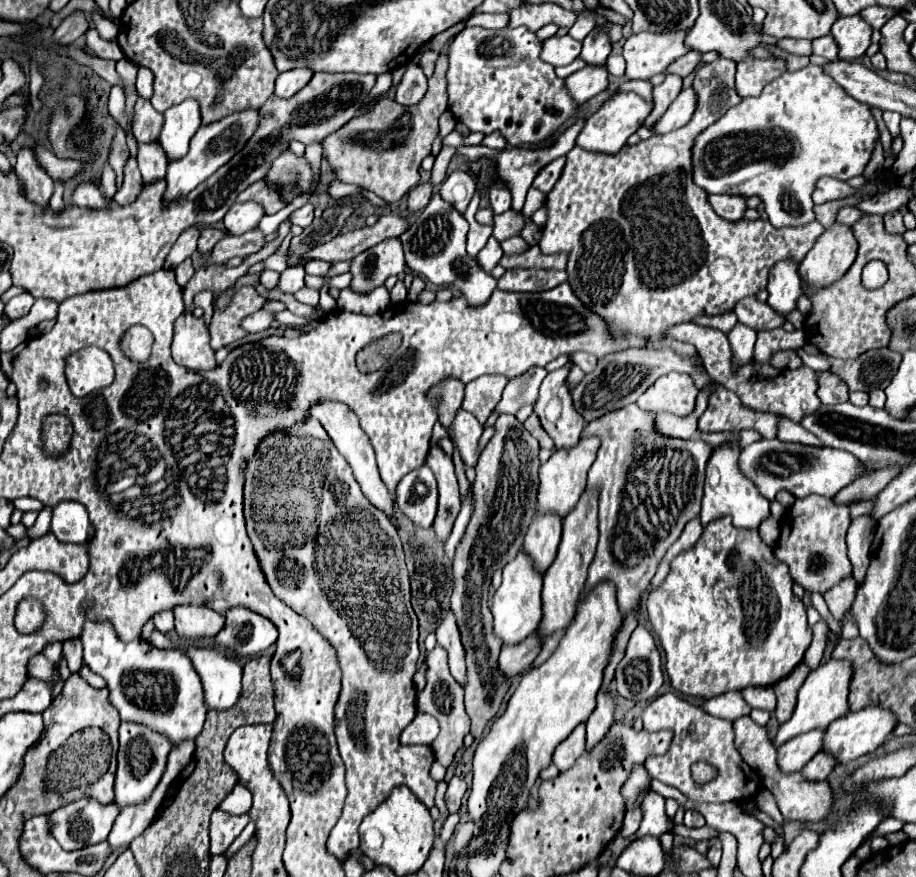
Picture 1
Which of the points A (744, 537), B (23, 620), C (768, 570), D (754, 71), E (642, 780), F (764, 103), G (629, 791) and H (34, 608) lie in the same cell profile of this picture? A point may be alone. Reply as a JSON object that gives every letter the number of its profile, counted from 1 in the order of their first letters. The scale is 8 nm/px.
{"A":1,"B":2,"C":1,"D":3,"E":4,"F":5,"G":4,"H":2}

